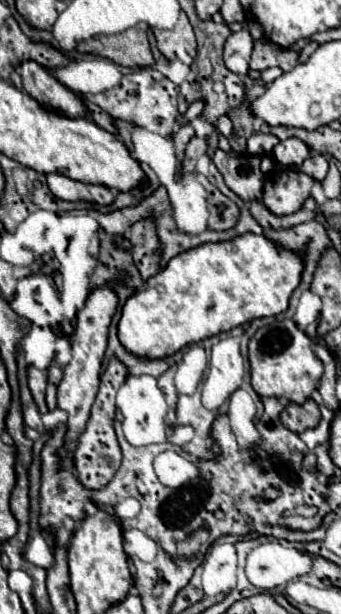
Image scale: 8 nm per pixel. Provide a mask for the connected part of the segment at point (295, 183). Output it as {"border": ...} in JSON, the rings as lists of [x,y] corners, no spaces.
{"border":[[[283,169],[279,173],[265,177],[261,203],[273,215],[297,213],[309,197],[313,183],[315,181],[309,175],[303,175],[303,171]]]}

